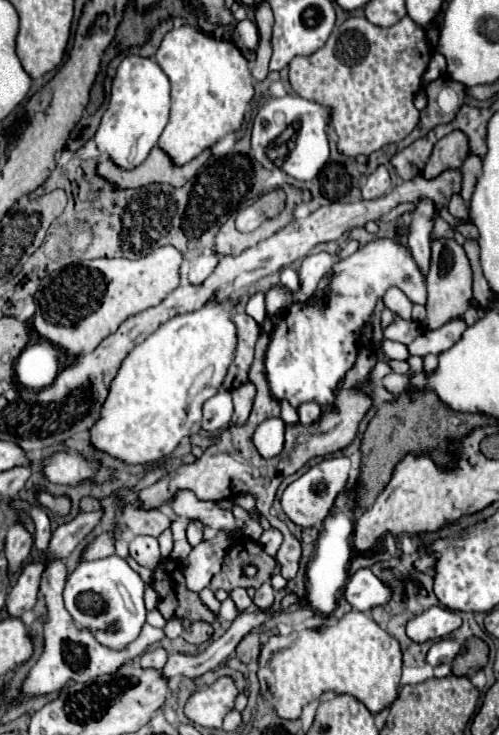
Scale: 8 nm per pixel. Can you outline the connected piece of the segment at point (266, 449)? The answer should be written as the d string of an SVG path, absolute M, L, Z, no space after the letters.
M267 418L257 426L253 442L263 458L273 458L281 454L283 432L285 432L285 422L281 418Z

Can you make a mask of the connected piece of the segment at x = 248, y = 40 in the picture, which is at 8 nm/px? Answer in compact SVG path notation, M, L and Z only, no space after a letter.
M243 20L243 22L239 22L239 24L235 26L231 38L233 38L233 42L235 42L245 54L249 54L249 52L253 52L253 50L257 48L259 30L257 30L257 26L255 26L253 22Z

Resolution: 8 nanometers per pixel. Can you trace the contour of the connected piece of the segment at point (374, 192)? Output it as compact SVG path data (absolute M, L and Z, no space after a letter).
M379 166L377 170L373 170L371 176L367 178L367 182L361 188L365 200L381 198L383 194L387 194L387 190L391 190L391 178L389 178L389 172L387 172L387 166Z

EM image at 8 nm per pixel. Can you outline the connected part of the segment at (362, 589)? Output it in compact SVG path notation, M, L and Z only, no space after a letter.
M361 568L349 576L343 596L353 606L353 610L367 612L375 606L385 604L391 598L391 592L377 576L373 576L369 568Z

